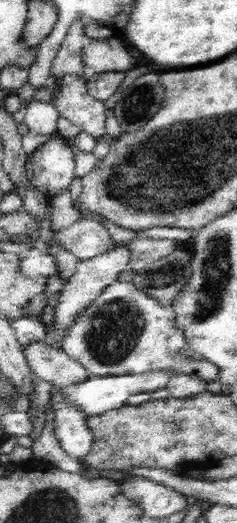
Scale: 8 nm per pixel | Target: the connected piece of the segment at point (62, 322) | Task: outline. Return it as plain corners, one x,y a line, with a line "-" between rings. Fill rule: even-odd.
117,244
117,246
111,247
108,251
94,257
94,259
88,259
86,261
80,261
77,263
76,273
72,277
68,278
68,283
64,285
62,291
60,291
60,299
58,305
56,305
56,311
53,318
48,323
48,331
46,343
50,347
58,348
61,350
62,341
68,333
68,329
74,325
74,321
80,317
80,314
96,300
102,294
102,291
111,285
114,281
117,281
120,277
120,273
127,271
129,263
129,253
126,246
-
54,321
51,325
49,323

